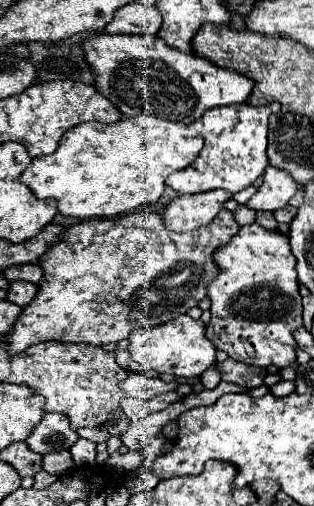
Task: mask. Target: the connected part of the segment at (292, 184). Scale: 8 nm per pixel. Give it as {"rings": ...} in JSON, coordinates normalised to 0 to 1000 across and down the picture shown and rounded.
{"rings":[[[844,332],[838,364],[825,379],[787,399],[806,415],[889,415],[920,403],[920,395],[946,383],[946,360],[908,340],[882,332]]]}

